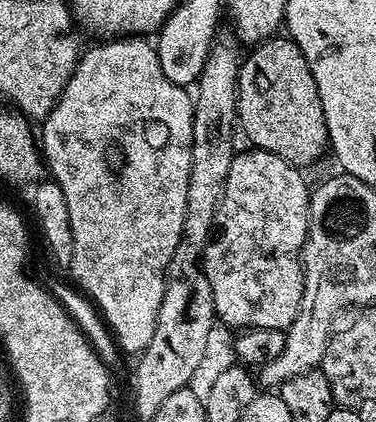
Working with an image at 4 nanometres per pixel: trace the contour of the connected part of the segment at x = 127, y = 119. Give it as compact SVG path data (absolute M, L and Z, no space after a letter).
M118 36L113 40L103 42L106 42L103 46L94 46L91 50L89 47L79 58L78 67L74 70L74 75L71 76L60 100L54 105L50 115L41 123L40 150L44 155L49 177L60 184L64 192L64 200L68 203L68 220L72 224L72 260L68 263L68 270L71 276L82 285L83 292L98 305L98 310L106 317L115 340L131 356L137 356L148 348L152 340L152 332L156 332L156 316L164 300L170 262L174 259L174 253L180 244L180 236L186 219L188 180L194 147L194 98L187 87L172 84L172 80L164 76L164 68L160 68L158 52L153 41L142 36Z

